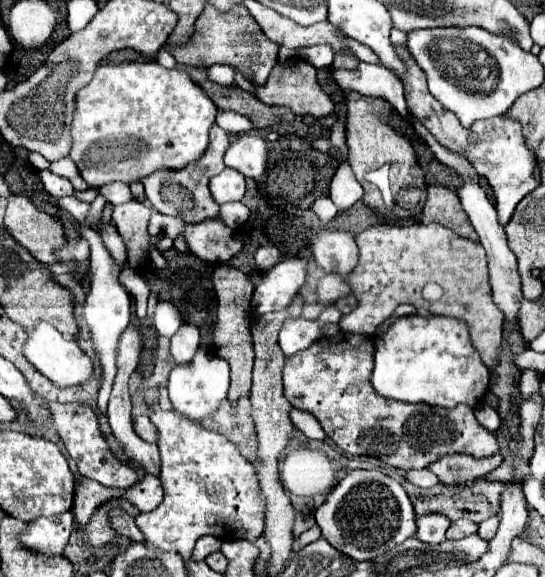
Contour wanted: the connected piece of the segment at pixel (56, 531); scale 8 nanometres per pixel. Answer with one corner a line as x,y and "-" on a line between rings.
70,511
56,517
38,517
26,525
20,543
34,553
60,555
68,543
74,515

